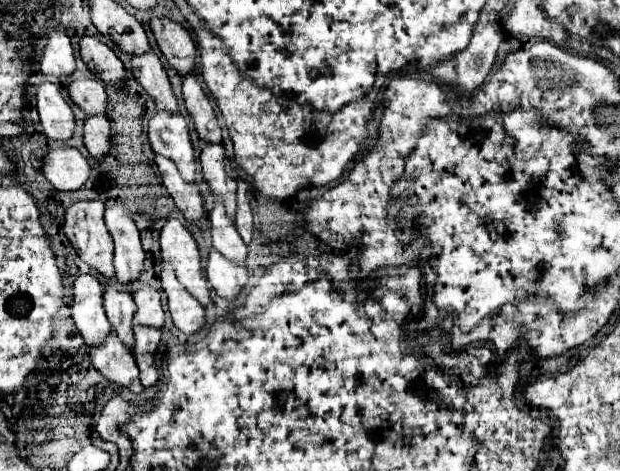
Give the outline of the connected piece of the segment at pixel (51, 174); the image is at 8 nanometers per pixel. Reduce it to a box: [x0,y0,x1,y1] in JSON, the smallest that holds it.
[42,144,90,192]

